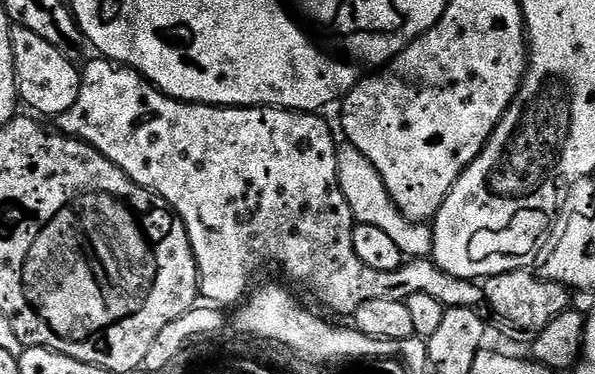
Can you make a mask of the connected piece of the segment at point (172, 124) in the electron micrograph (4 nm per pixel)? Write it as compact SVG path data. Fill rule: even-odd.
M103 57L95 58L90 60L88 64L83 64L80 76L80 92L74 101L74 105L70 105L70 109L66 109L66 113L59 116L59 134L69 135L71 139L80 139L84 143L90 144L95 151L107 157L115 167L126 172L139 187L145 187L148 191L152 191L158 197L167 201L169 207L176 212L176 216L186 225L186 233L190 237L194 261L200 274L200 295L203 298L208 298L209 300L205 300L209 304L219 305L221 308L228 307L231 303L233 305L239 304L249 294L250 286L248 287L248 282L263 267L272 267L277 263L280 266L281 273L286 278L301 283L322 306L329 307L330 310L337 311L340 315L348 315L348 317L355 316L359 307L366 305L366 301L404 301L414 293L426 293L429 297L434 297L434 301L438 301L445 309L449 307L476 309L481 306L479 303L484 299L485 305L502 322L509 323L514 330L521 331L522 334L528 335L527 337L535 337L542 333L542 329L546 329L546 325L550 321L554 321L554 317L558 317L562 312L569 310L569 288L562 286L560 283L548 283L545 279L541 279L539 274L528 269L511 271L505 275L492 275L489 279L480 282L475 279L454 277L441 269L437 263L432 262L431 258L413 259L405 262L404 266L389 271L370 269L366 265L362 265L362 261L358 261L358 253L354 253L352 210L340 188L338 157L336 156L338 139L332 136L331 125L326 120L319 119L321 117L319 114L286 111L278 107L218 107L207 103L181 103L178 99L171 99L160 88L152 86L140 72L132 70L131 67L126 67L122 63L113 63L112 60Z

